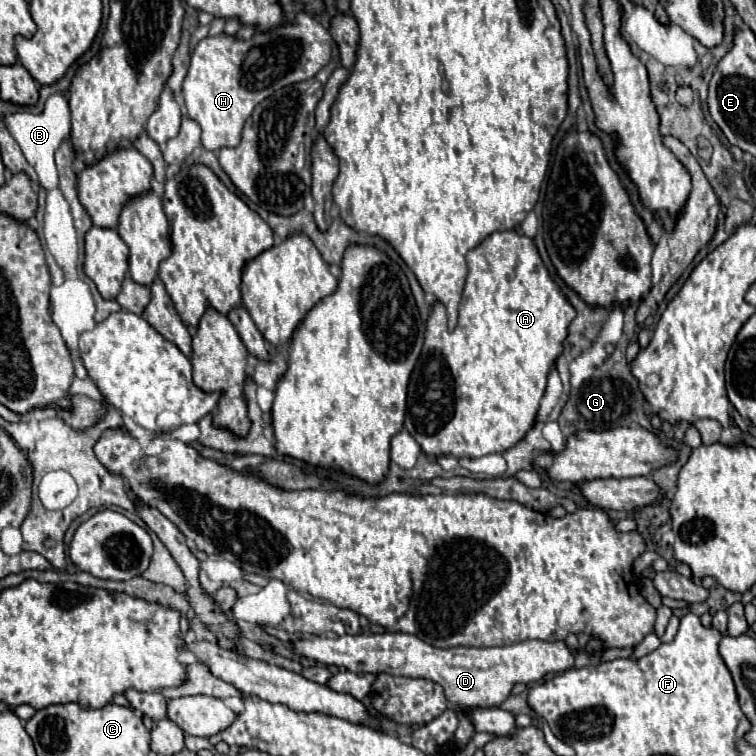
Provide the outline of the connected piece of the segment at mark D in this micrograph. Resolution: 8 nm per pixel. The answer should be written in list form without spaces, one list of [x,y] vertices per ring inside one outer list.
[[[377,633],[377,635],[315,635],[311,639],[295,639],[293,653],[299,657],[307,657],[311,661],[319,661],[321,665],[345,667],[349,671],[363,673],[389,673],[389,675],[405,675],[405,677],[423,677],[435,681],[443,687],[449,703],[455,707],[459,715],[459,731],[455,731],[455,739],[459,739],[459,749],[467,745],[473,737],[475,729],[467,719],[465,711],[473,707],[491,707],[501,705],[509,695],[515,683],[535,683],[541,681],[549,673],[561,673],[573,667],[573,653],[567,649],[563,641],[547,643],[547,641],[527,641],[507,647],[453,647],[453,649],[437,649],[429,643],[423,643],[419,637],[409,633]]]

